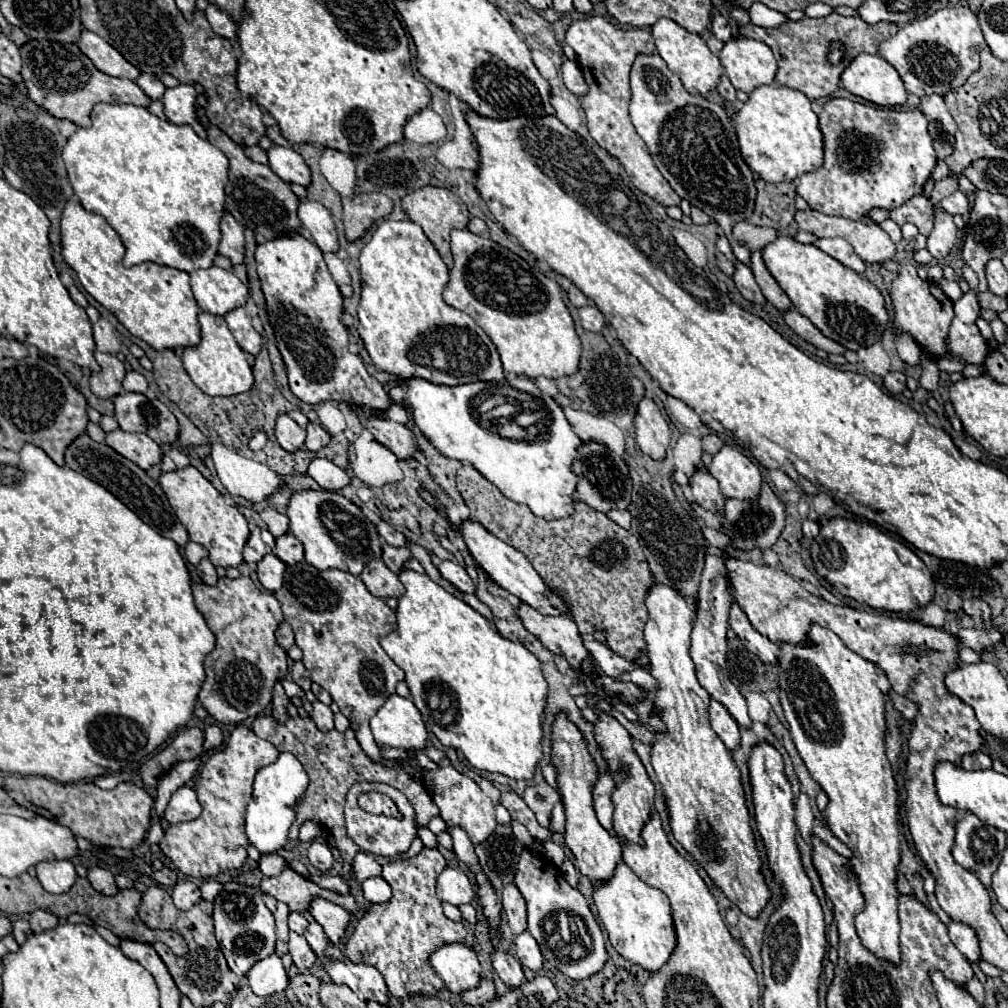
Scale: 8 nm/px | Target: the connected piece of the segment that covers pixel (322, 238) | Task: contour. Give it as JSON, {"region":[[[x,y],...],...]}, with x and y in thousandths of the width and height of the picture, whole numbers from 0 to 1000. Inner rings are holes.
{"region":[[[299,198],[297,216],[301,220],[301,226],[309,232],[313,242],[318,246],[318,250],[336,250],[336,238],[334,228],[330,224],[330,218],[322,204],[311,200],[311,198]]]}

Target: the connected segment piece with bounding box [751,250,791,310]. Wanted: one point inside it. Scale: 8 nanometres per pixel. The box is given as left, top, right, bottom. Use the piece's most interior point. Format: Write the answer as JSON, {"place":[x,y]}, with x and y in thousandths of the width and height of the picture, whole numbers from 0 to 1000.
{"place":[766,289]}

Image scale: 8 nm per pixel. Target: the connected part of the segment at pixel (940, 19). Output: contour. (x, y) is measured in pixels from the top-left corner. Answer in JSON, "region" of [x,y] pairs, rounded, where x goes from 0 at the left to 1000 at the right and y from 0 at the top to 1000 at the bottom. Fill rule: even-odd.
{"region":[[[949,4],[934,8],[916,20],[898,24],[890,34],[872,44],[872,54],[892,71],[900,91],[908,95],[938,95],[941,89],[955,85],[959,77],[969,71],[971,52],[977,46],[969,16],[961,6]]]}

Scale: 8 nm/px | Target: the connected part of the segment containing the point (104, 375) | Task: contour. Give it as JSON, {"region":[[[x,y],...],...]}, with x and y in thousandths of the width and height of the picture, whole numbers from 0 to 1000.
{"region":[[[94,349],[94,355],[100,363],[100,369],[90,371],[90,377],[88,377],[90,389],[100,397],[118,393],[122,389],[122,375],[124,375],[122,359],[116,353],[102,351],[102,349]]]}

